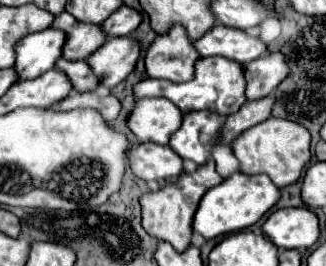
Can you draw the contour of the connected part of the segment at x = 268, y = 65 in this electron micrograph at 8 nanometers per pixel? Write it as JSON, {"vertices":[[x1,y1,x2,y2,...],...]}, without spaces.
{"vertices":[[281,52,261,56,259,60,249,62,245,66,247,100,259,100,263,96,269,96,287,76,289,76,289,66]]}

